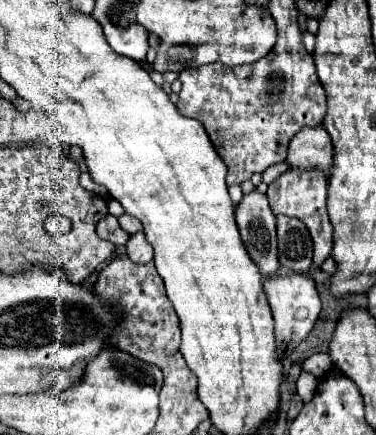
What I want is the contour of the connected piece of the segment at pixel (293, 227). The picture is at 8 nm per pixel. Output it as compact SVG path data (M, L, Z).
M277 215L277 239L281 267L307 273L313 263L313 241L307 227L295 217Z

